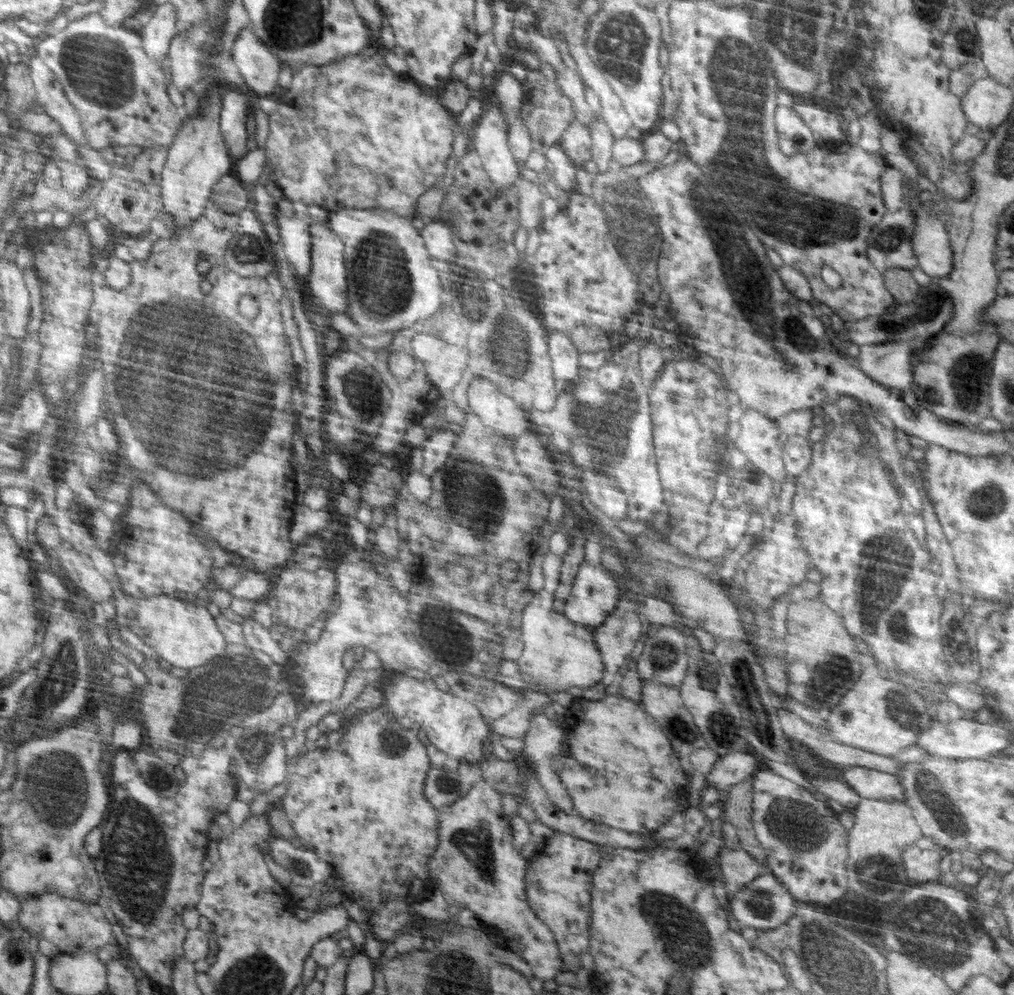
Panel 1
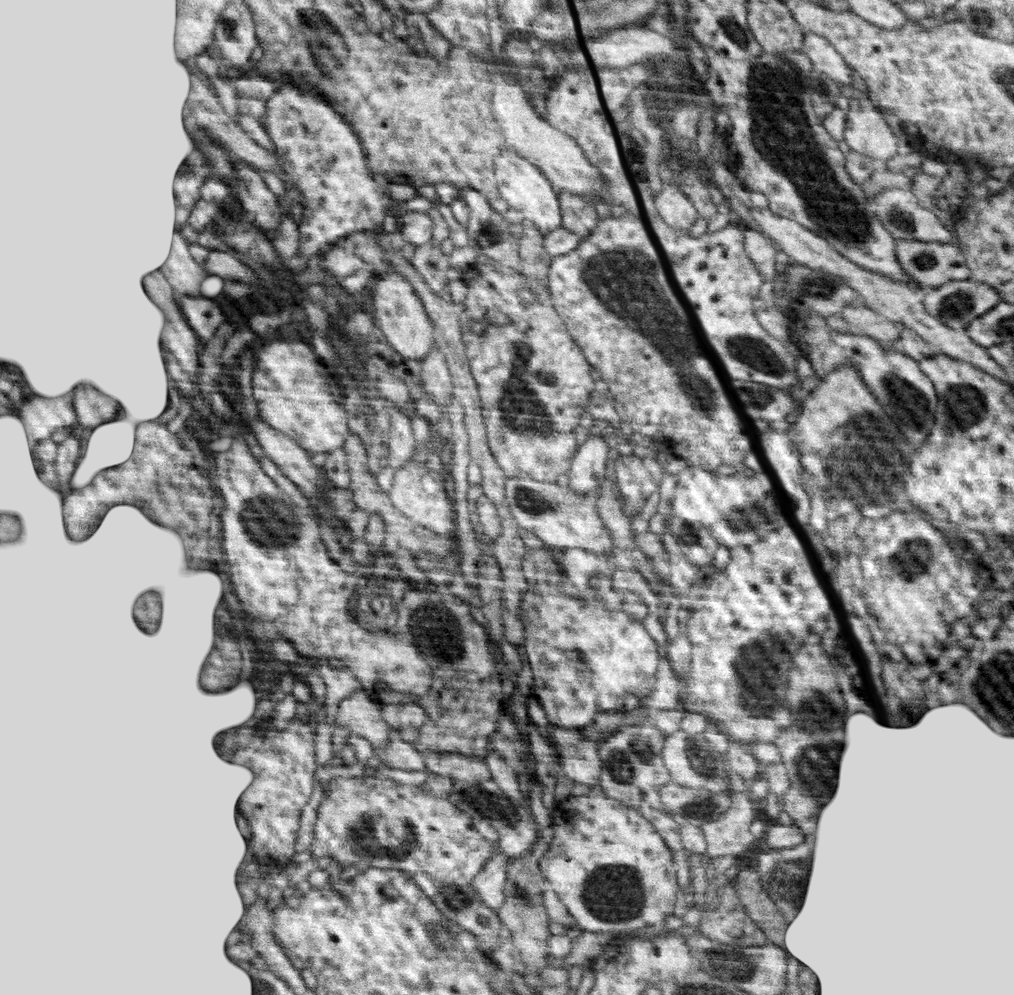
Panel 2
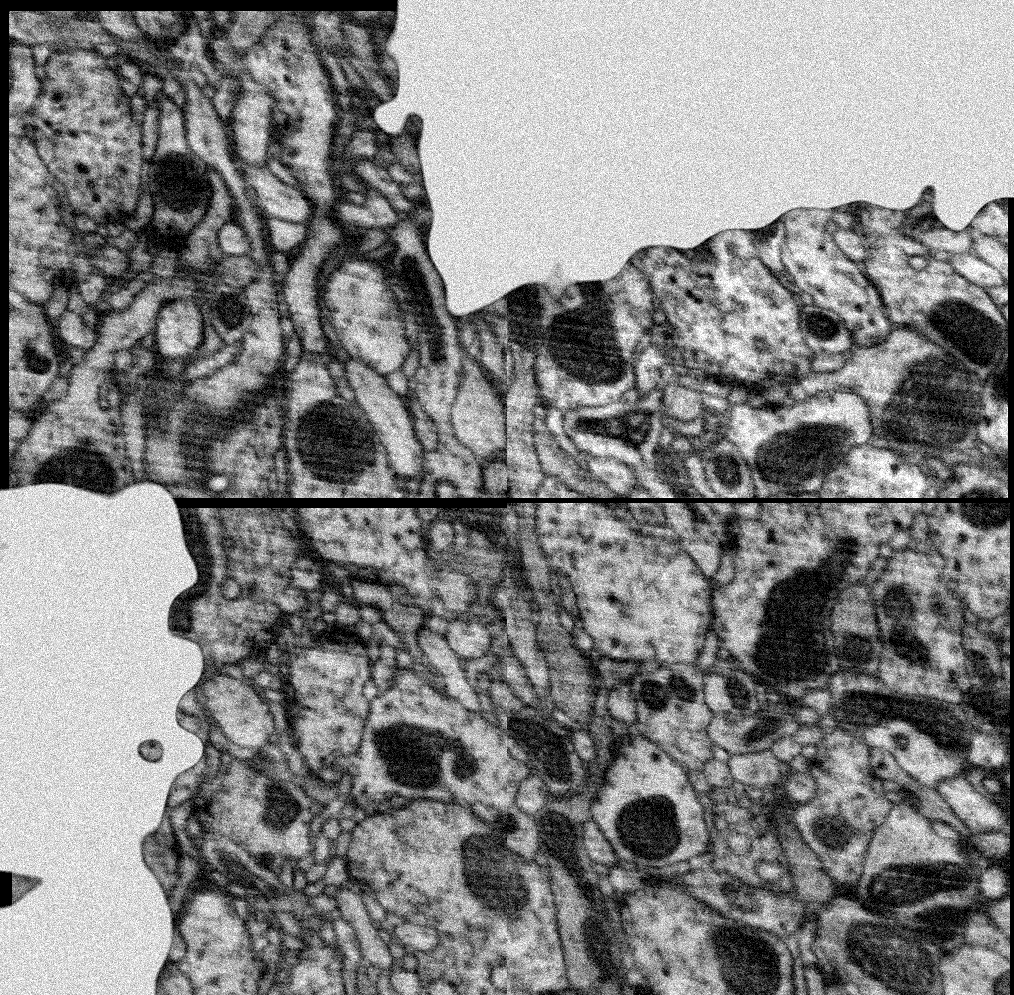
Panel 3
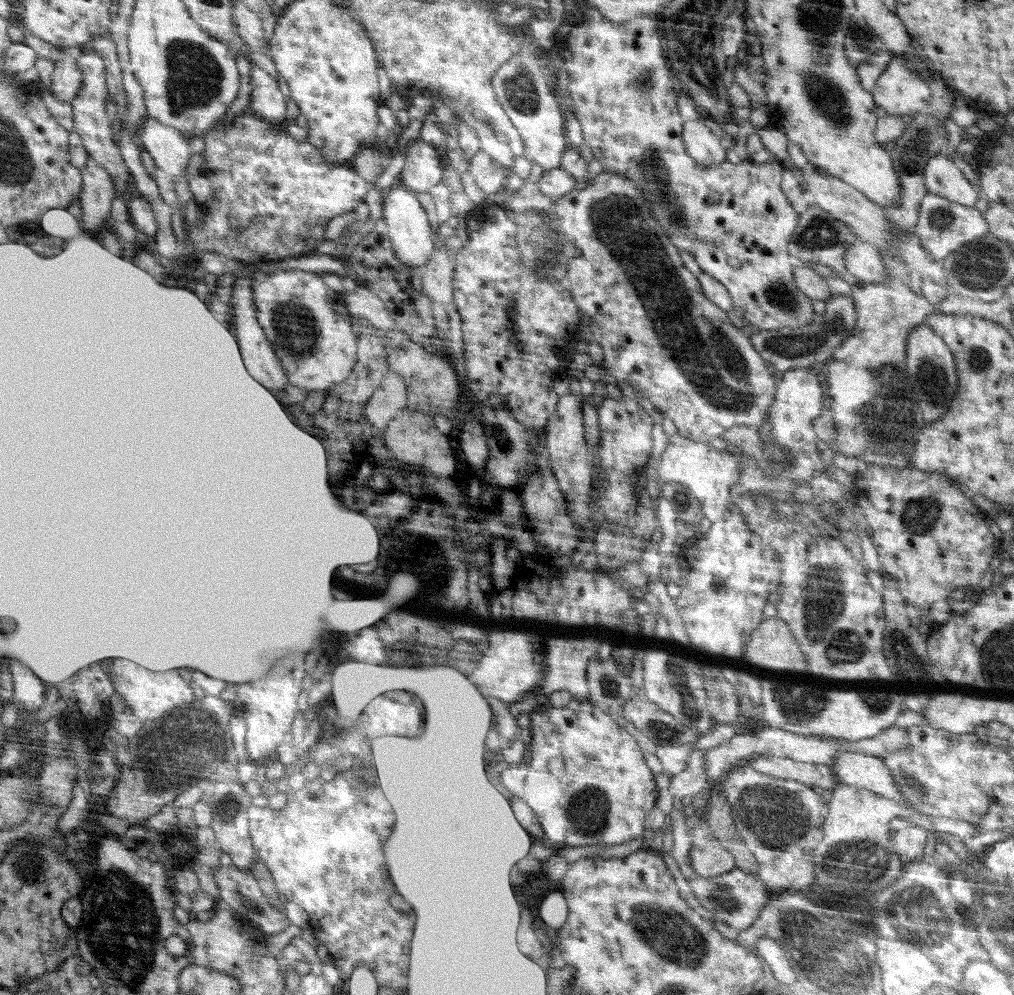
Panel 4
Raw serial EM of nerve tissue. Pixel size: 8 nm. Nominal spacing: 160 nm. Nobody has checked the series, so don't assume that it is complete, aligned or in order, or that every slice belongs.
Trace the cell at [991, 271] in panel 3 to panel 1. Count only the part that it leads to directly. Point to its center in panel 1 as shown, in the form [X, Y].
[930, 241]

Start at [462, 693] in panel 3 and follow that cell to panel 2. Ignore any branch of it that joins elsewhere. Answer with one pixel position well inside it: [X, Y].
[361, 714]

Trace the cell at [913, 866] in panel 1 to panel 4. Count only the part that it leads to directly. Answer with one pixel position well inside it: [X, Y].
[910, 843]

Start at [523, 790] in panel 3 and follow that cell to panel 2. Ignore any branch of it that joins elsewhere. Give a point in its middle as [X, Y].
[489, 887]

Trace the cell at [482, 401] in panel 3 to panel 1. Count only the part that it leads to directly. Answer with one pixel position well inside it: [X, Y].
[498, 412]

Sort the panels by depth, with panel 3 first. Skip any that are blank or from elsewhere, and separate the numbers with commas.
3, 2, 4, 1

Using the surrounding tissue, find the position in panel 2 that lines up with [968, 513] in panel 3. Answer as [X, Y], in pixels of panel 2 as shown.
[896, 573]

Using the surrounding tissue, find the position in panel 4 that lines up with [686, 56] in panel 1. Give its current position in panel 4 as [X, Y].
[583, 82]

